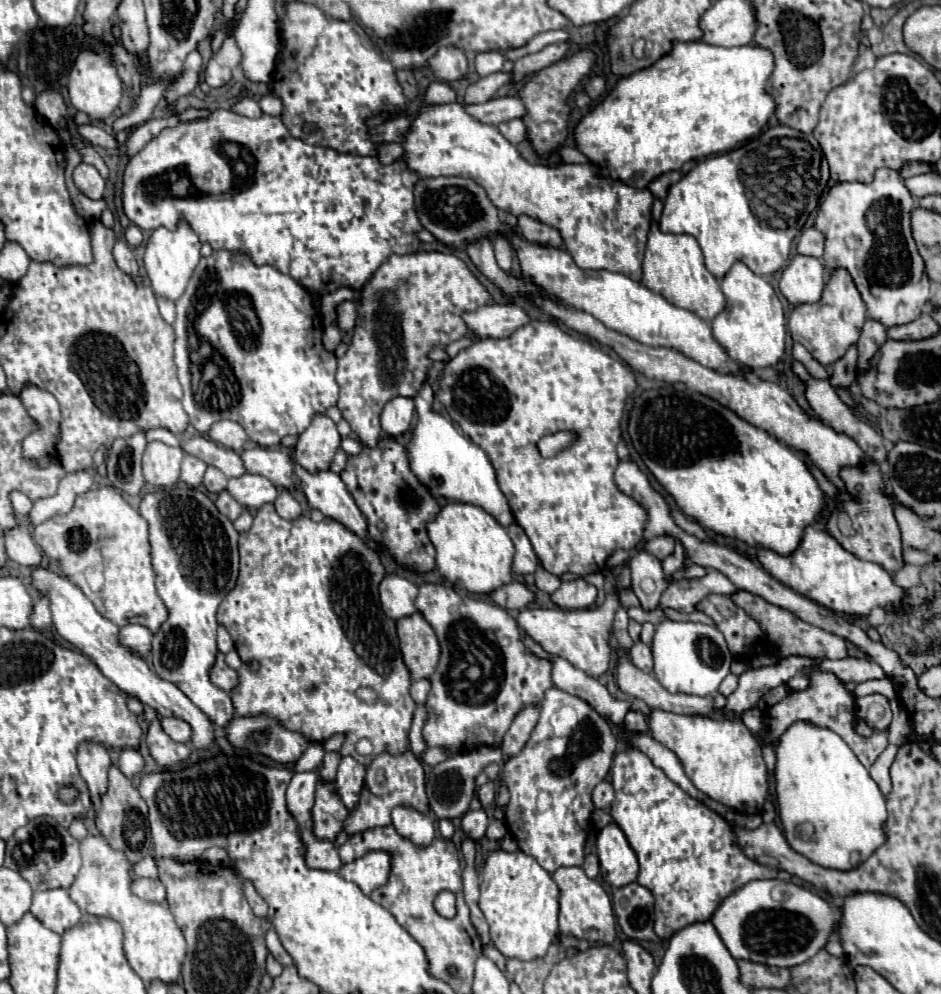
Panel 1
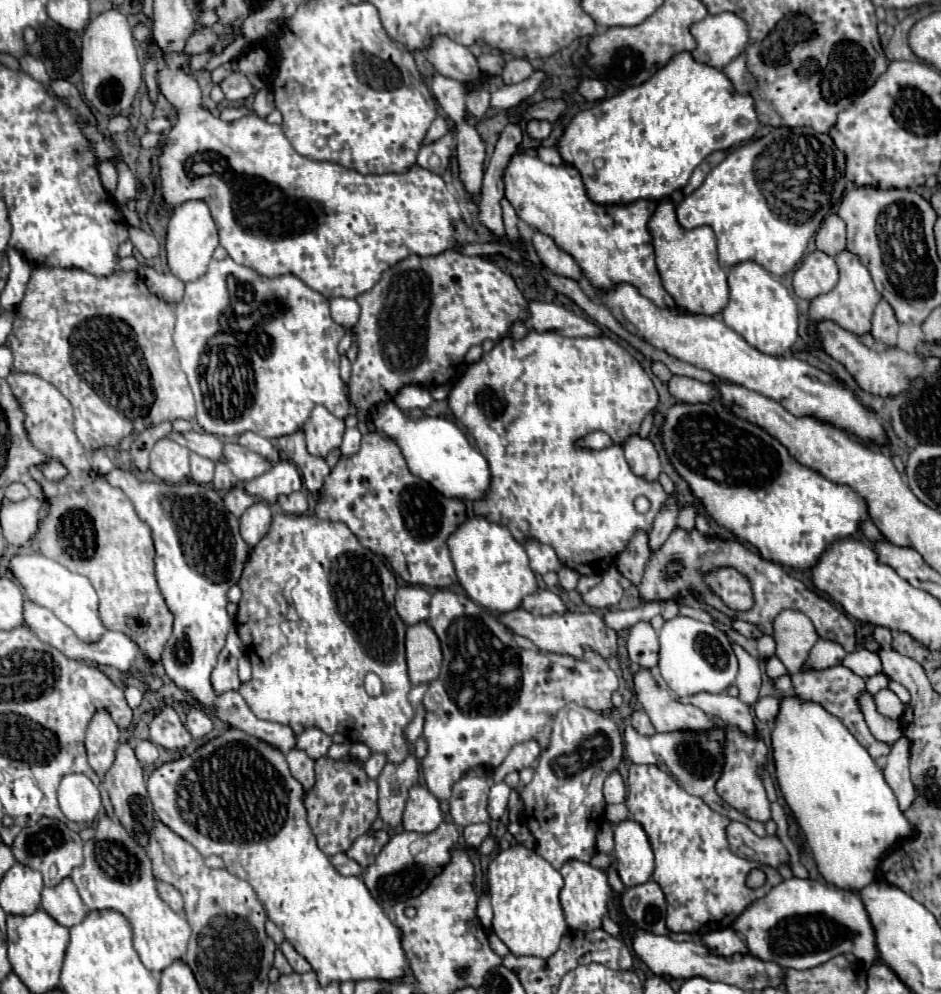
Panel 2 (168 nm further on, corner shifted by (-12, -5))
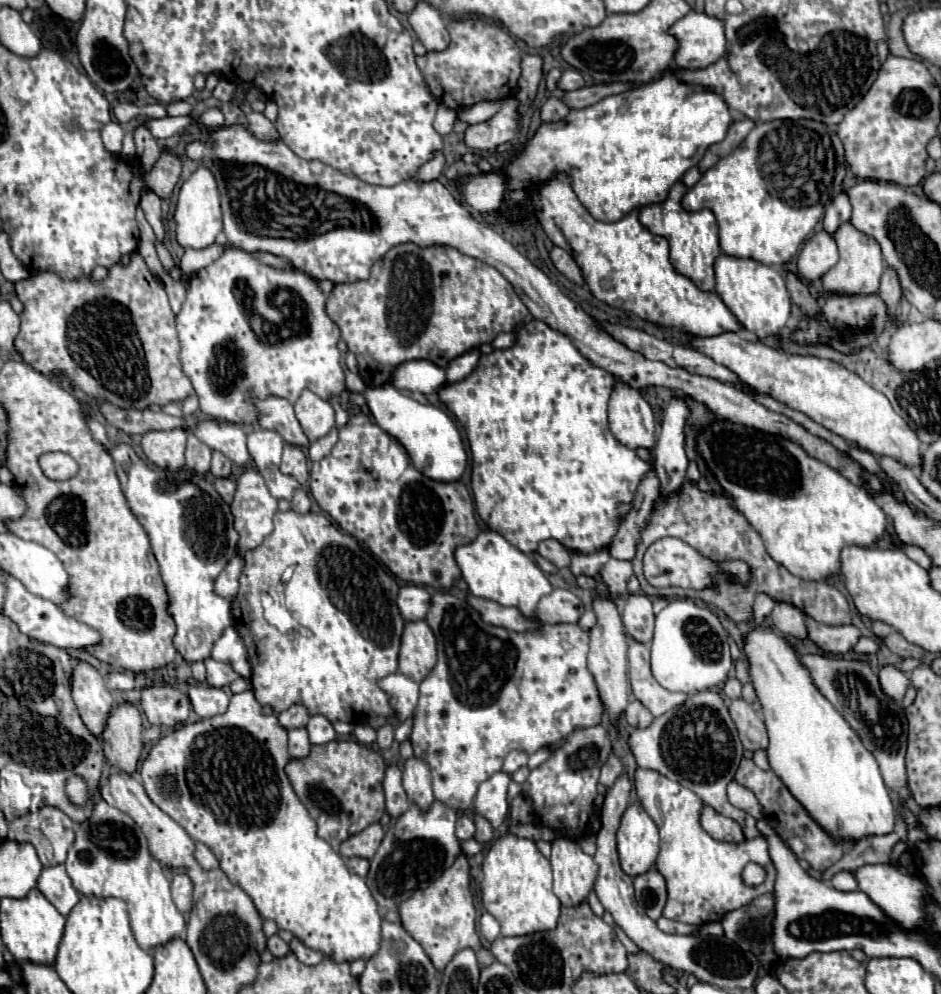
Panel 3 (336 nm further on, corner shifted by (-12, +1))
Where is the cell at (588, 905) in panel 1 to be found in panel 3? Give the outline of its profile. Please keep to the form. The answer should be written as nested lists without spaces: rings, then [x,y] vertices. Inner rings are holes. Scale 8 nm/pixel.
[[[556,837],[552,841],[550,865],[554,873],[554,893],[566,907],[588,899],[588,893],[596,881],[598,867],[594,859],[580,849],[578,843]]]

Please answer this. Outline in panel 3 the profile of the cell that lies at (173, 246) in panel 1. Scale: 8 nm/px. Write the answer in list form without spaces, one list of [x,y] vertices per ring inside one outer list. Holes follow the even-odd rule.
[[[200,165],[190,175],[190,179],[184,181],[184,185],[180,187],[174,221],[176,221],[176,239],[182,247],[194,247],[194,249],[208,247],[210,243],[214,243],[216,235],[222,231],[220,191],[218,191],[218,183],[216,183],[212,171],[208,171],[208,167]]]

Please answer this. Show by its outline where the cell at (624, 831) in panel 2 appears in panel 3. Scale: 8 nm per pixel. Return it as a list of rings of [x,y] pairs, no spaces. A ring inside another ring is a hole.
[[[632,803],[624,811],[618,829],[618,855],[624,873],[630,877],[648,873],[656,863],[658,849],[660,837],[656,823],[640,803]]]

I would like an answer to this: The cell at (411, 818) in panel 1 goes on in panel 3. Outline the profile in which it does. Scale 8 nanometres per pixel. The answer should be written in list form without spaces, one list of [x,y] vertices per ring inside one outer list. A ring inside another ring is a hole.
[[[410,757],[404,761],[402,769],[402,783],[408,793],[408,799],[416,803],[420,809],[428,809],[434,801],[432,797],[432,781],[430,781],[430,769],[424,761]]]

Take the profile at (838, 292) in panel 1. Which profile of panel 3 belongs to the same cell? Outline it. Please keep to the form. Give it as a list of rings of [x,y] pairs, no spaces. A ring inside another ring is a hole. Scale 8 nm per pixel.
[[[842,223],[834,235],[840,251],[840,261],[822,277],[822,287],[826,293],[844,293],[844,295],[864,295],[864,293],[876,293],[880,285],[880,275],[884,271],[884,257],[880,251],[880,245],[870,235],[864,235],[862,231],[856,231],[852,223]]]

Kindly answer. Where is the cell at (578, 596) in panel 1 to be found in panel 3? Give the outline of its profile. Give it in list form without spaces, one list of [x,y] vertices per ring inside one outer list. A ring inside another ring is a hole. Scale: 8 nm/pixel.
[[[610,559],[600,569],[600,579],[608,585],[612,597],[618,597],[618,595],[626,593],[626,585],[628,585],[630,577],[632,577],[632,563],[630,561]]]

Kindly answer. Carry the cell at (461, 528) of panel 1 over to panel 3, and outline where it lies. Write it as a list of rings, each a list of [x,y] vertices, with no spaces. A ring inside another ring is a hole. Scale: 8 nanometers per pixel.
[[[482,531],[472,543],[458,547],[456,563],[472,595],[496,601],[506,607],[516,607],[524,617],[536,617],[538,601],[552,591],[550,581],[536,565],[536,561],[520,549],[516,549],[514,545],[510,545],[496,531]]]

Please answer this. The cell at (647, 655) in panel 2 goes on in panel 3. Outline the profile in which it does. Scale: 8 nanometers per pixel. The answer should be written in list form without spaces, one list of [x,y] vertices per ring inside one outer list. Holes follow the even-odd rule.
[[[628,595],[622,621],[632,639],[648,643],[654,633],[654,611],[652,611],[650,597],[648,595]]]

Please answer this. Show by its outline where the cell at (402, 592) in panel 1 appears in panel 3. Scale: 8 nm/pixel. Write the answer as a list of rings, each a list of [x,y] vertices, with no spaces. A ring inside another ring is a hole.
[[[416,585],[400,587],[398,609],[406,621],[424,619],[424,615],[428,613],[428,607],[430,607],[430,595],[424,587],[416,587]]]

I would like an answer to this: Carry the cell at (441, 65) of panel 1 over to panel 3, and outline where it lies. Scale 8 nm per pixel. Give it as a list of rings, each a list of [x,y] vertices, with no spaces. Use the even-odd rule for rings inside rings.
[[[416,3],[408,13],[408,21],[428,51],[444,51],[450,43],[442,15],[428,3]]]

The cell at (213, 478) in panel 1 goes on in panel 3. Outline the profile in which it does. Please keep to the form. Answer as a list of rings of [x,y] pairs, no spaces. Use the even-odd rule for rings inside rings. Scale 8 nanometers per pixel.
[[[214,451],[214,453],[212,453],[210,473],[212,473],[214,477],[230,477],[230,475],[232,475],[232,461],[230,461],[224,453]]]

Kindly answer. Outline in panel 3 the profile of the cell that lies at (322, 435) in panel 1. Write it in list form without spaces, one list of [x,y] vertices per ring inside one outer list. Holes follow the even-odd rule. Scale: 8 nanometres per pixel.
[[[302,391],[300,399],[294,403],[296,419],[302,425],[304,435],[312,441],[318,441],[328,435],[334,427],[334,409],[328,401],[320,399],[312,391]]]

